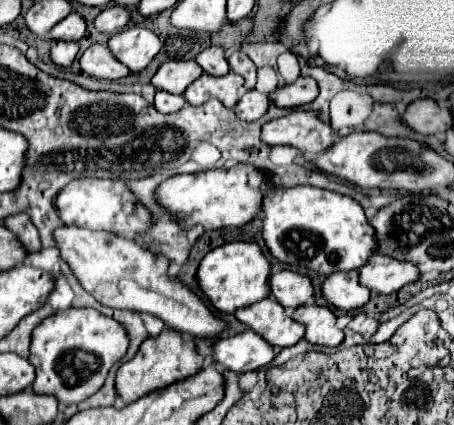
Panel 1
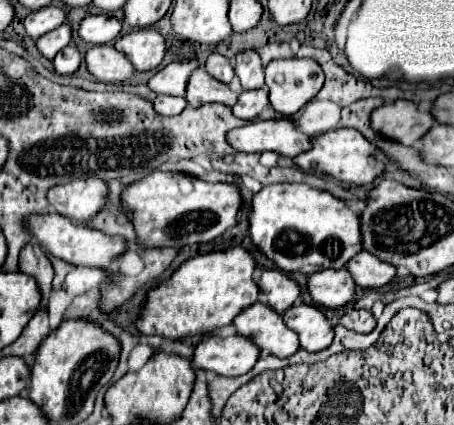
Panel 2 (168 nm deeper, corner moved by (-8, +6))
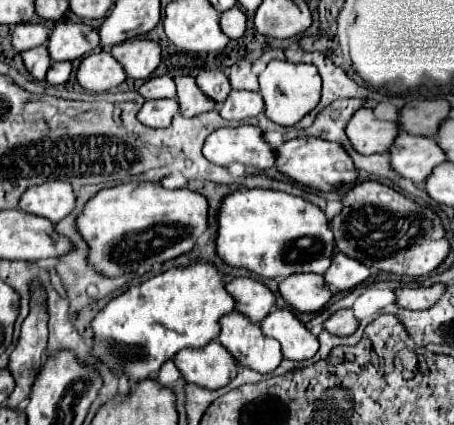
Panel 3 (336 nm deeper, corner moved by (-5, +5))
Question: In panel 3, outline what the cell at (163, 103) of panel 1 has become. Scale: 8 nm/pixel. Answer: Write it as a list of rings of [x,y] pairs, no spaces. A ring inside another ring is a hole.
[[[157,99],[157,101],[145,101],[143,107],[137,113],[137,119],[145,127],[153,129],[165,129],[169,127],[173,115],[177,113],[179,105],[175,99]]]

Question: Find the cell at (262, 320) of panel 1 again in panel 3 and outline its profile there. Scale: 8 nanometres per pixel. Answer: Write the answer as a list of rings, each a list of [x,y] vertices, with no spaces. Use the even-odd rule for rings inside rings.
[[[231,311],[227,315],[223,315],[219,319],[219,325],[221,325],[221,333],[217,337],[217,341],[233,355],[233,359],[239,363],[239,365],[245,365],[257,373],[263,373],[263,375],[269,375],[273,373],[273,369],[281,363],[281,347],[275,339],[267,339],[263,333],[261,333],[261,327],[259,325],[253,325],[245,315],[237,313],[237,311]]]

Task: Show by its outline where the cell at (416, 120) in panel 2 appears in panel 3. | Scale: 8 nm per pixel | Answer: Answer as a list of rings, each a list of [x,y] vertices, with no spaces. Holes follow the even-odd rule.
[[[371,109],[355,111],[345,127],[345,135],[351,141],[351,147],[361,155],[389,151],[397,133],[397,123],[375,119]]]

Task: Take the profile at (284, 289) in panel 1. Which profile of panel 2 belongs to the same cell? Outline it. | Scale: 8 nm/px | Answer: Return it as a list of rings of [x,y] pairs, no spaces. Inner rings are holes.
[[[264,270],[258,278],[262,298],[280,314],[300,298],[300,284],[280,270]]]

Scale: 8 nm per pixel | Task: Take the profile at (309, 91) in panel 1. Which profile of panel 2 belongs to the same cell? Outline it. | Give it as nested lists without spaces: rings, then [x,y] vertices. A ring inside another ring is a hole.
[[[274,60],[266,66],[270,104],[284,116],[294,116],[324,84],[324,72],[314,60]]]

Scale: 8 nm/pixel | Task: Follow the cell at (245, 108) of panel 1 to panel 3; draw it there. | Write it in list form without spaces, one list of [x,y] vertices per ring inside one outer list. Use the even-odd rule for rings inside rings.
[[[231,91],[219,113],[227,121],[243,121],[249,117],[257,117],[263,111],[263,99],[259,93],[251,91]]]

